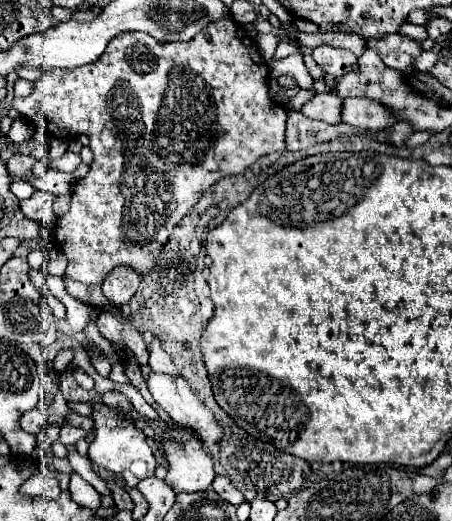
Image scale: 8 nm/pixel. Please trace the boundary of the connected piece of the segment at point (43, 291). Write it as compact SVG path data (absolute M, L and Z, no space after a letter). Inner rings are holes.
M32 269L32 271L30 271L30 281L36 285L36 289L40 291L40 295L48 299L50 293L48 293L48 289L46 289L46 275L44 275L40 269Z

